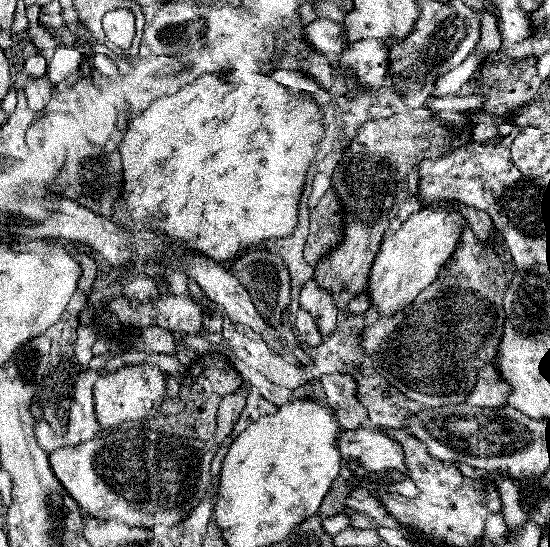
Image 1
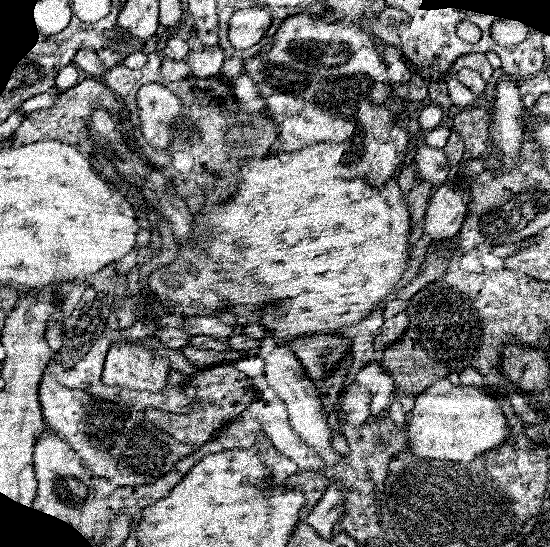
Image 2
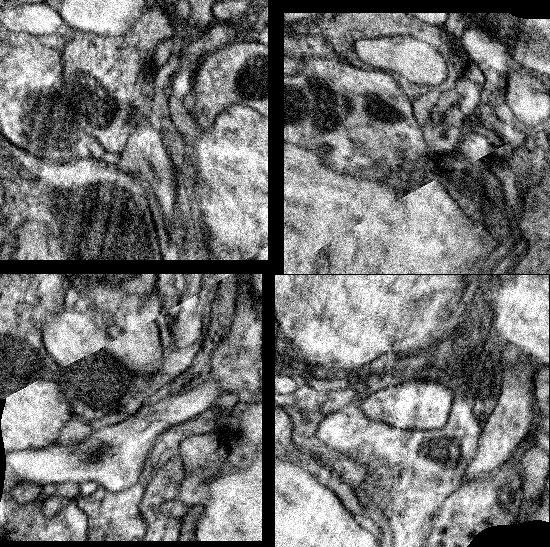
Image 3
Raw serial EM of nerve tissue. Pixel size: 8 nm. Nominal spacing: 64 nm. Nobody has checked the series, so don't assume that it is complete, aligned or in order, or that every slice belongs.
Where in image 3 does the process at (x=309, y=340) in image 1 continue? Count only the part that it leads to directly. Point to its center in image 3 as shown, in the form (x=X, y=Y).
(x=185, y=328)

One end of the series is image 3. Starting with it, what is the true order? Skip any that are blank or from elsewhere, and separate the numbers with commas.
3, 2, 1

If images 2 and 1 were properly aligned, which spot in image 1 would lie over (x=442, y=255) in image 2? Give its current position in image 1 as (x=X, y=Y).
(x=336, y=117)

